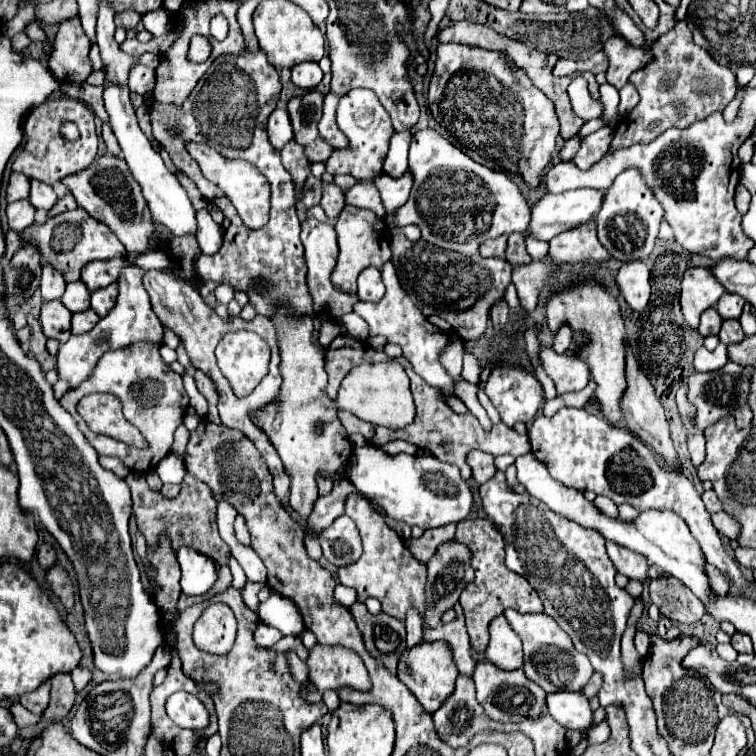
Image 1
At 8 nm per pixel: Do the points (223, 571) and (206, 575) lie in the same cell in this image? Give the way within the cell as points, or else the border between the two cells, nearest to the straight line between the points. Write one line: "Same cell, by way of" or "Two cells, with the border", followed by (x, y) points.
Two cells, with the border (208, 596), (209, 591), (213, 589), (214, 584), (218, 581), (218, 573), (214, 561)

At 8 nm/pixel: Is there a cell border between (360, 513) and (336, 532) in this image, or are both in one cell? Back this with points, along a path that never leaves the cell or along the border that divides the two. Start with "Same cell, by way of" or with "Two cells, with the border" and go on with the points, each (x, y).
Two cells, with the border (339, 567), (349, 566), (357, 562), (363, 552), (363, 544), (358, 527), (352, 518), (345, 515)

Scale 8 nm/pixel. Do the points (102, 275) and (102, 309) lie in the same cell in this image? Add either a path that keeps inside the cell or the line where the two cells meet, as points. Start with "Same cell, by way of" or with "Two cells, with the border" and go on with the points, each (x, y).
Two cells, with the border (91, 292), (94, 292), (94, 290), (99, 290), (100, 288), (105, 288), (106, 286), (109, 286), (110, 284), (117, 282)

